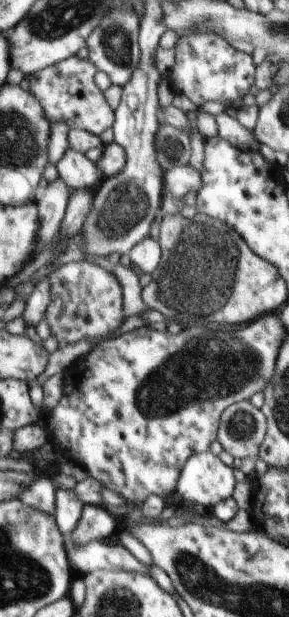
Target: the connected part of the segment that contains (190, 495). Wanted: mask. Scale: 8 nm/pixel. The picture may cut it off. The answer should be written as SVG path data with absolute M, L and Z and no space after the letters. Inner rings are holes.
M210 452L196 453L186 461L186 465L182 469L175 497L181 499L184 504L204 506L210 512L213 506L218 505L220 501L226 501L233 494L233 488L235 488L235 478L233 478L233 470L229 466L225 466Z

